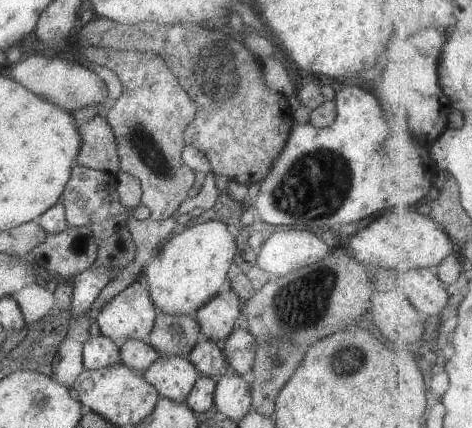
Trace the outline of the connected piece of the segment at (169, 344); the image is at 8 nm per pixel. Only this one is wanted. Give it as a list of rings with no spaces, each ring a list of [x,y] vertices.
[[[158,312],[152,330],[143,338],[158,356],[184,357],[196,344],[199,324],[192,315]]]

